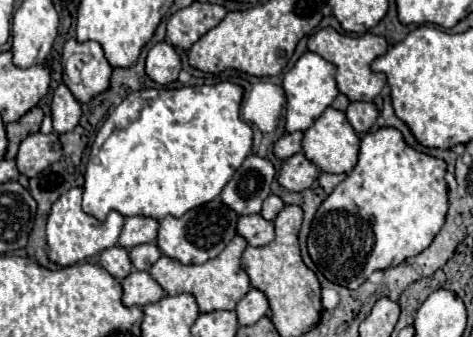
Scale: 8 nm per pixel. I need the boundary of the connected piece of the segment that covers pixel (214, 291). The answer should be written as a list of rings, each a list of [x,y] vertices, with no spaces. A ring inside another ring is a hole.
[[[235,236],[229,242],[229,246],[217,258],[211,258],[205,264],[199,264],[199,266],[195,266],[195,264],[183,266],[177,260],[161,256],[151,266],[149,274],[169,296],[175,296],[175,294],[195,296],[197,306],[199,306],[199,314],[207,314],[207,312],[215,312],[215,310],[233,310],[235,304],[251,290],[249,278],[241,270],[241,262],[239,262],[245,246],[247,246],[247,242],[241,236]]]

